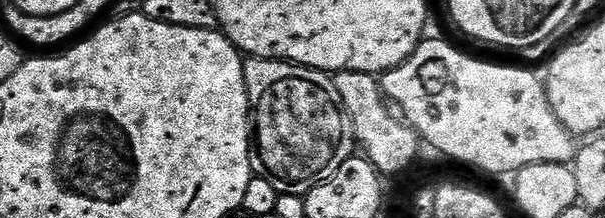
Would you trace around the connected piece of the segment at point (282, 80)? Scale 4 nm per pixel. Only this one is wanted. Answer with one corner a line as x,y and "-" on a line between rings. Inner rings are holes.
245,59
245,84
249,94
251,127
255,132
255,149
250,150
254,176
271,181
278,195
304,196
315,185
335,177
335,169
343,161
354,158
353,122
335,89
333,75
286,63
284,59

